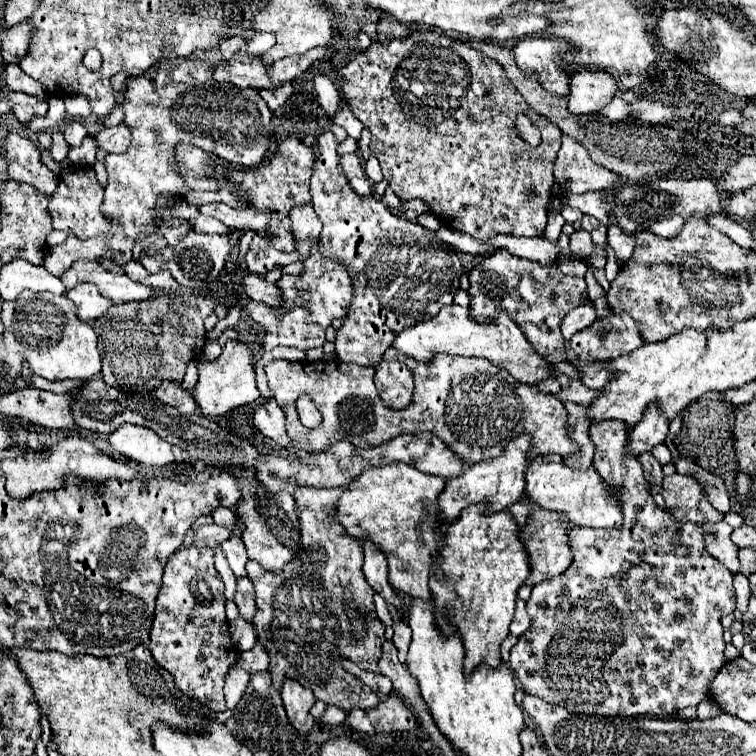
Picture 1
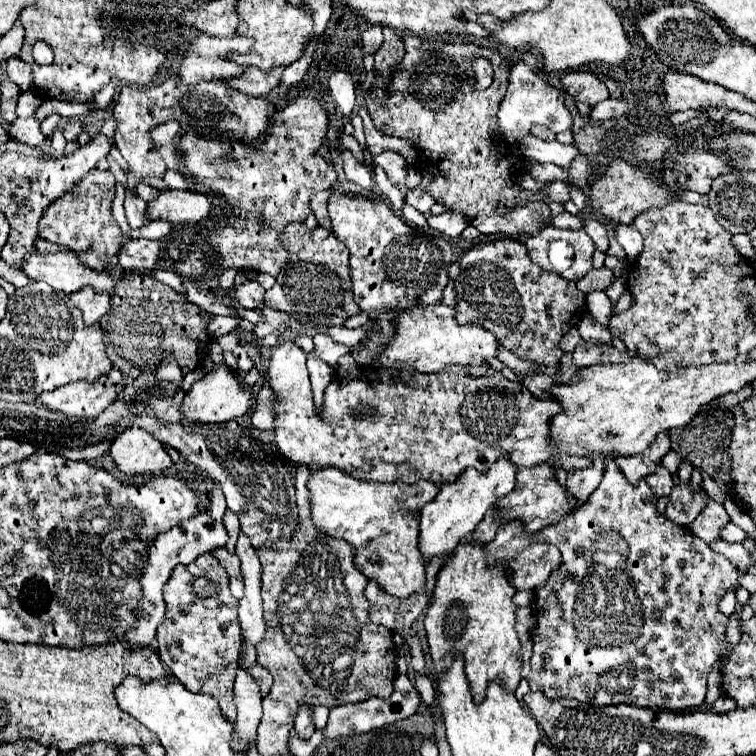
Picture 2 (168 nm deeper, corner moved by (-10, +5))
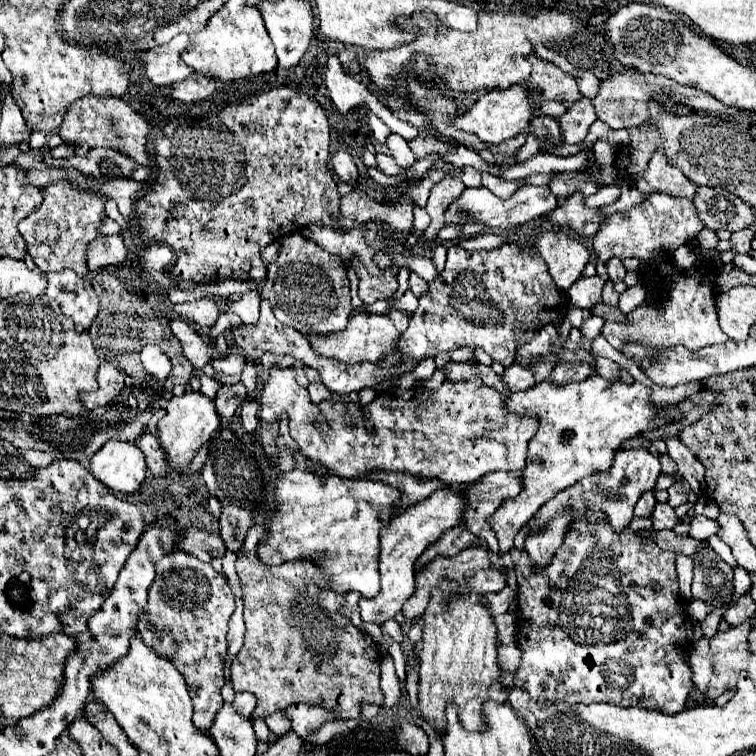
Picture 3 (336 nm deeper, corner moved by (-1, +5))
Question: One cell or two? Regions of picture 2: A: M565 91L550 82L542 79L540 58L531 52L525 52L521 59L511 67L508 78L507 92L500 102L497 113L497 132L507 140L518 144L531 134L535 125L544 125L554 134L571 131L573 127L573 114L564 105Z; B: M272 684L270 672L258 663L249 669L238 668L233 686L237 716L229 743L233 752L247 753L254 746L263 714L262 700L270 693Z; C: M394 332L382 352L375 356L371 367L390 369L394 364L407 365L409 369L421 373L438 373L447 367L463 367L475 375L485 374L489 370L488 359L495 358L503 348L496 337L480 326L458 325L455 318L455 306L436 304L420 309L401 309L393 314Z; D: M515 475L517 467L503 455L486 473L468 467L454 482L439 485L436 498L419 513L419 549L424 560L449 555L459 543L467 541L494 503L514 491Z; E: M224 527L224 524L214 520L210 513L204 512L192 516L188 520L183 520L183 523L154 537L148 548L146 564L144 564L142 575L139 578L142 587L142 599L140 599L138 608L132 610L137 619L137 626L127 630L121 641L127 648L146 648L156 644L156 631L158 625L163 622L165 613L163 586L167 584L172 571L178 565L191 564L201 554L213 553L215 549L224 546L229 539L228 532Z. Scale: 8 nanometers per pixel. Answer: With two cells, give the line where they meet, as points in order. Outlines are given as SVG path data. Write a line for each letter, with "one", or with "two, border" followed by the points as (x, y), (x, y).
A: one
B: two, border (249, 669), (250, 675), (258, 685), (262, 697)
C: one
D: one
E: one

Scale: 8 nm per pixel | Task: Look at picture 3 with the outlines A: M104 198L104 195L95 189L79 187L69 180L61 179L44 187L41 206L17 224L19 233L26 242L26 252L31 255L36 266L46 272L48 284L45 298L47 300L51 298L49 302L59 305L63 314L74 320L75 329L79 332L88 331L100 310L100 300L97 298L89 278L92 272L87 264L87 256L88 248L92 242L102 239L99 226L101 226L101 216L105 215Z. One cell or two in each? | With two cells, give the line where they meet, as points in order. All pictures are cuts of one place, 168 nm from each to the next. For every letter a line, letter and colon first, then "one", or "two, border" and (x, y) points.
A: two, border (46, 273), (48, 271), (60, 271), (69, 268), (81, 276), (88, 277)

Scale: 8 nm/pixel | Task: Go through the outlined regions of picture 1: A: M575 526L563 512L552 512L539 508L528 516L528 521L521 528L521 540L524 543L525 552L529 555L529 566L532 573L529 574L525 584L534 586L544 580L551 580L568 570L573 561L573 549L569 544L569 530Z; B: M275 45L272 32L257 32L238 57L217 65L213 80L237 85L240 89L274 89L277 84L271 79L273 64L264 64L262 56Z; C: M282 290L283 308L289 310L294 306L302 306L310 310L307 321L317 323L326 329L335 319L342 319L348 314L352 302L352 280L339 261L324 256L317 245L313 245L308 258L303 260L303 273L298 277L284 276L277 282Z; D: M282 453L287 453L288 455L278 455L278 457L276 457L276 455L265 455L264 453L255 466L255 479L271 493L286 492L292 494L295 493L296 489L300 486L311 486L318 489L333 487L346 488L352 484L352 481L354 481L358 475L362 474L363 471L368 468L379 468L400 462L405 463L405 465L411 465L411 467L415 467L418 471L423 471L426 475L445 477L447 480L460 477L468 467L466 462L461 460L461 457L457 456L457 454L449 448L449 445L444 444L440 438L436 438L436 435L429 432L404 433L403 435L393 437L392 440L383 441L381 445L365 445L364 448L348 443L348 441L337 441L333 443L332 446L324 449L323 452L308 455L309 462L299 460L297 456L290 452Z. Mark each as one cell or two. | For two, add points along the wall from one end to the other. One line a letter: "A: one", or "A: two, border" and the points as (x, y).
A: one
B: one
C: one
D: one

